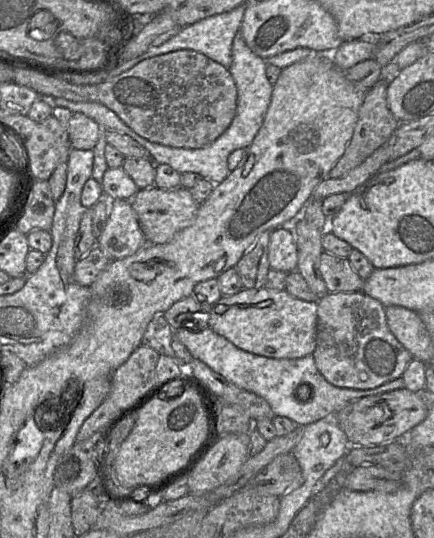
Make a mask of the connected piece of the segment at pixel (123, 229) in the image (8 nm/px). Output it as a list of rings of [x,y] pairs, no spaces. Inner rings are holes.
[[[110,200],[109,217],[97,246],[110,260],[135,254],[147,243],[130,200]]]

